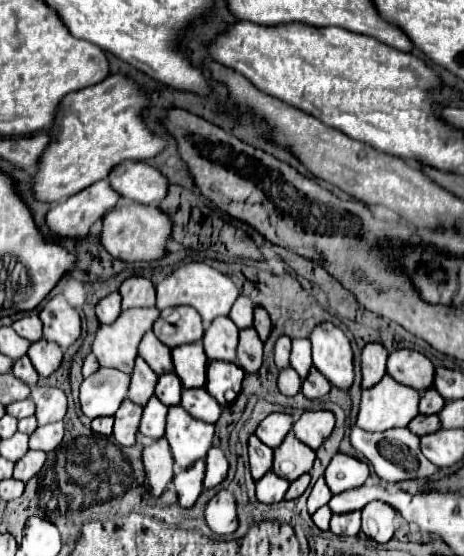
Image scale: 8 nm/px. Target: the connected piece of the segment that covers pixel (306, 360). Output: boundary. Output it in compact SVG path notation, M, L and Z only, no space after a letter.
M292 339L292 355L290 355L290 365L296 369L296 373L306 379L312 359L310 359L310 341L308 339Z

